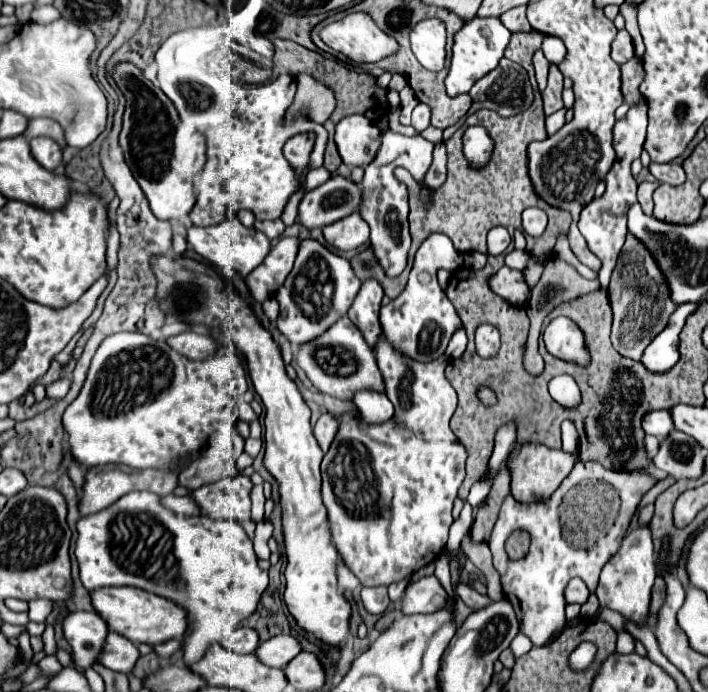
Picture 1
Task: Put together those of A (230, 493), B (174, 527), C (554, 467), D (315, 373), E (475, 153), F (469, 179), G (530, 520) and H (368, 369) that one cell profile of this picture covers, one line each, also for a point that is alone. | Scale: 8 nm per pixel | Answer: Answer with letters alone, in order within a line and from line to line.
A
B
C
D H
E
F
G

